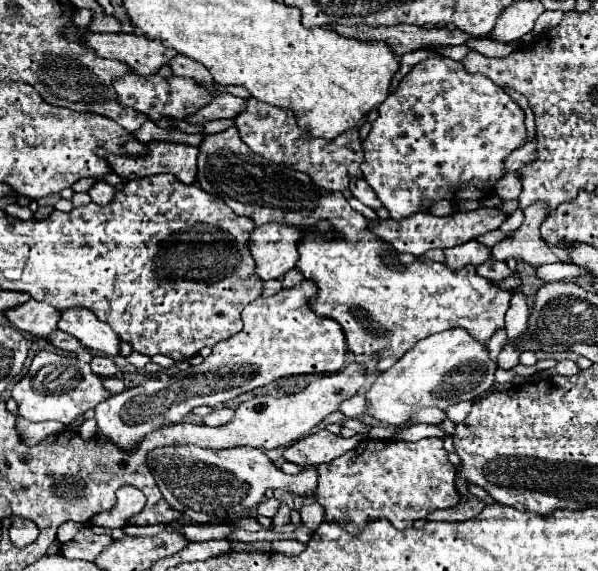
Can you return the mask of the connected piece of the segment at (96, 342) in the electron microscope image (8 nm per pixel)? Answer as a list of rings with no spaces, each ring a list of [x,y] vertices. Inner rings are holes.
[[[67,309],[61,313],[59,329],[79,339],[85,347],[103,355],[119,355],[121,339],[109,325],[99,321],[89,309]]]

